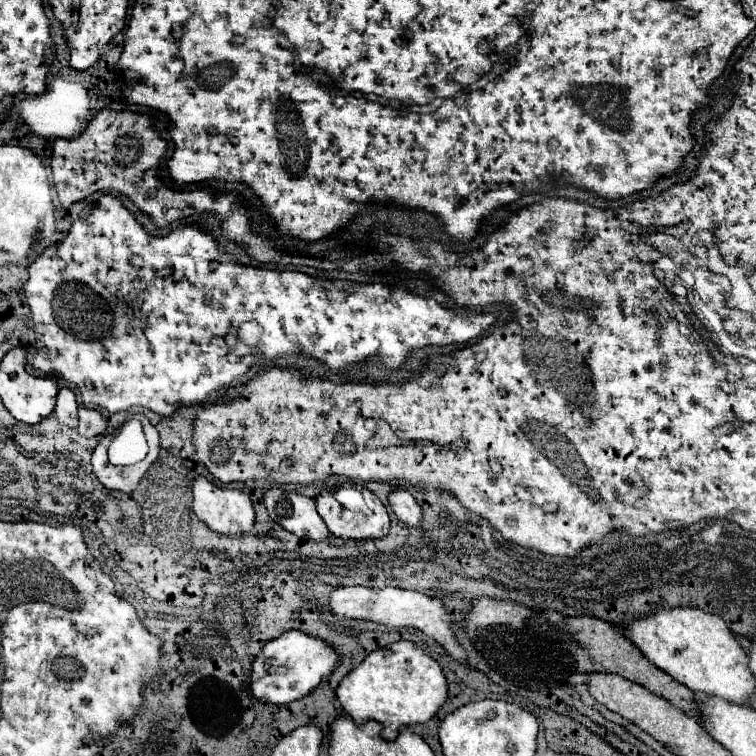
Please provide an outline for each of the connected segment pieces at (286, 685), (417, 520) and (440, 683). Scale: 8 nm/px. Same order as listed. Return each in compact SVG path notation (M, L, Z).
M286 631L280 637L268 641L262 653L256 657L252 667L252 695L262 703L290 703L294 699L306 697L312 689L316 689L324 679L328 679L334 669L342 663L342 655L334 645L322 641L320 637L308 635L304 631Z
M398 489L398 491L392 491L390 493L390 507L396 513L396 517L404 525L408 525L410 529L420 527L422 521L424 521L424 515L422 515L420 505L416 503L416 499L406 489Z
M396 641L390 647L372 651L356 669L352 669L336 689L344 713L358 725L378 721L384 725L382 737L392 741L400 727L422 725L430 721L448 699L448 681L438 661L412 641Z

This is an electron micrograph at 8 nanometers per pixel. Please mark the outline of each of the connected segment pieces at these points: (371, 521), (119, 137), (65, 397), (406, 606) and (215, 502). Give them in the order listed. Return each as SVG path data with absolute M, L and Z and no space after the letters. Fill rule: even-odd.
M358 485L358 489L364 493L364 503L370 509L368 515L364 515L362 511L344 509L330 491L322 491L316 497L320 517L324 519L330 533L342 539L364 541L364 539L386 537L390 531L390 517L386 507L374 493L370 493L362 485Z
M100 109L88 123L88 129L76 139L56 139L52 143L52 173L62 207L68 209L76 201L96 191L114 190L128 195L140 211L148 213L158 227L170 219L182 219L198 211L214 211L212 201L218 195L208 189L178 191L166 185L160 175L160 161L166 157L168 143L154 125L152 115L136 111Z
M60 389L58 391L54 413L56 413L60 423L76 429L76 425L78 425L78 403L76 403L72 389Z
M338 587L330 595L330 609L338 617L350 617L350 619L368 619L376 623L384 623L390 627L416 627L422 633L430 635L436 639L456 661L468 665L468 655L464 653L464 647L458 643L456 633L454 633L454 621L452 613L448 613L446 605L438 597L430 597L418 591L406 591L398 587L382 587L382 589L372 589L372 587Z
M196 477L194 481L194 513L200 521L204 521L212 531L224 535L224 537L240 537L248 531L252 531L254 527L254 505L250 501L250 497L244 491L238 489L220 489L214 483L210 483L206 477Z

